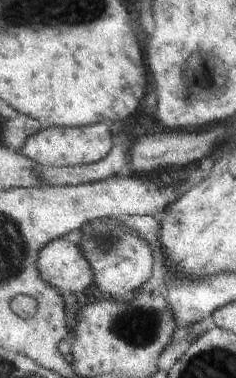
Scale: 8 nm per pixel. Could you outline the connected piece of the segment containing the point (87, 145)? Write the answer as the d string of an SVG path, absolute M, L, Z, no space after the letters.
M104 122L86 127L44 127L26 140L20 150L38 165L54 167L85 166L98 163L112 151L112 130Z

